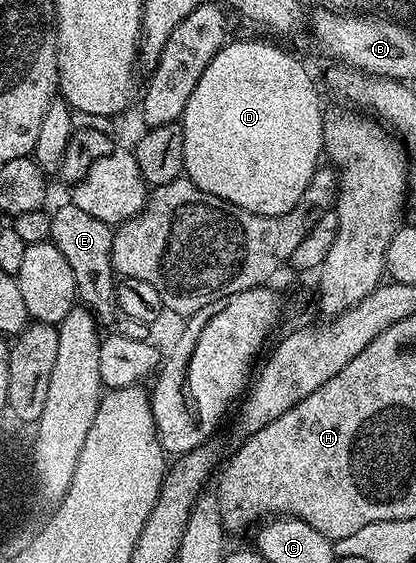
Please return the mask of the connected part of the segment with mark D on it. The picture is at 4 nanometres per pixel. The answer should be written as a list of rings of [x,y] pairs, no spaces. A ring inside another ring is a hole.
[[[228,41],[216,54],[213,60],[201,72],[201,80],[197,80],[197,88],[193,88],[193,96],[189,96],[189,104],[185,104],[185,112],[181,119],[183,127],[183,169],[186,177],[197,188],[225,200],[229,204],[237,204],[237,208],[245,208],[250,214],[261,216],[281,216],[289,212],[301,200],[305,188],[313,180],[315,171],[320,169],[323,154],[323,119],[325,109],[319,103],[319,90],[311,79],[311,74],[290,54],[271,42],[234,42]]]

